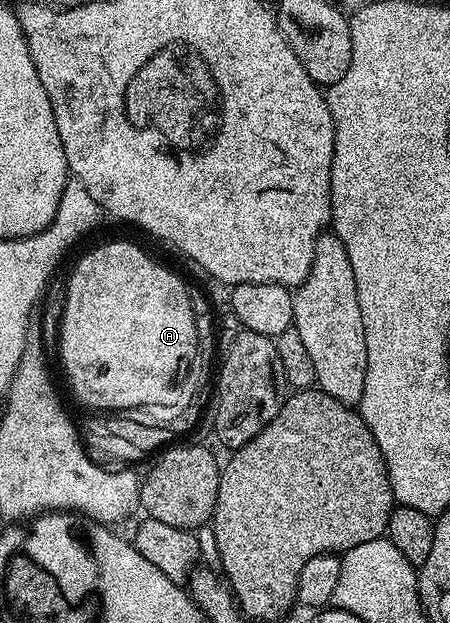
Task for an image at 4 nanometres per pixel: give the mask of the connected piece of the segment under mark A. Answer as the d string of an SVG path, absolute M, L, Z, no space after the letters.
M112 240L109 244L100 244L92 248L76 264L72 277L68 280L68 297L64 300L64 317L60 320L60 360L64 363L64 372L68 375L68 384L72 392L84 404L100 410L125 410L132 407L146 407L151 410L163 410L171 404L179 405L182 400L180 387L184 384L184 375L196 356L196 315L192 309L192 292L170 269L159 264L152 256L147 256L136 244L128 240Z

